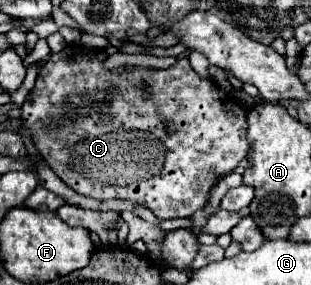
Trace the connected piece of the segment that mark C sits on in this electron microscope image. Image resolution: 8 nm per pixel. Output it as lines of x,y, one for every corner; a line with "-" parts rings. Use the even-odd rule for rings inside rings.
68,45
68,49
60,51
60,53
52,53
50,59
46,61
46,65
40,69
38,77
36,77
36,85
34,89
28,93
26,101
24,101
24,121
20,121
20,127
18,131
26,131
30,133
38,153
46,159
46,163
50,165
50,169
68,185
72,187
76,193
80,195
86,195
86,197
94,197
94,199
126,199
126,201
134,201
138,205
144,205
148,207
160,221
164,219
174,219
174,217
190,217
194,215
196,211
204,209
210,201
210,191
212,187
228,173
232,173
238,163
248,155
248,139
246,139
246,129
248,129
248,123
246,123
246,115
248,115
248,109
242,107
234,97
230,97
226,91
222,91
214,81
206,81
206,79
200,79
198,73
190,67
188,59
182,57
178,59
172,67
168,69
150,69
150,67
122,65
114,69
106,69
104,63
106,63
108,55
104,55
102,51
86,51
86,49
80,49
76,45
-
148,89
148,97
144,97
-
72,95
86,95
90,97
92,101
88,105
82,105
82,107
74,107
72,109
72,117
68,117
64,111
64,105
66,105
66,99
70,99
-
106,107
108,111
102,113
100,109

